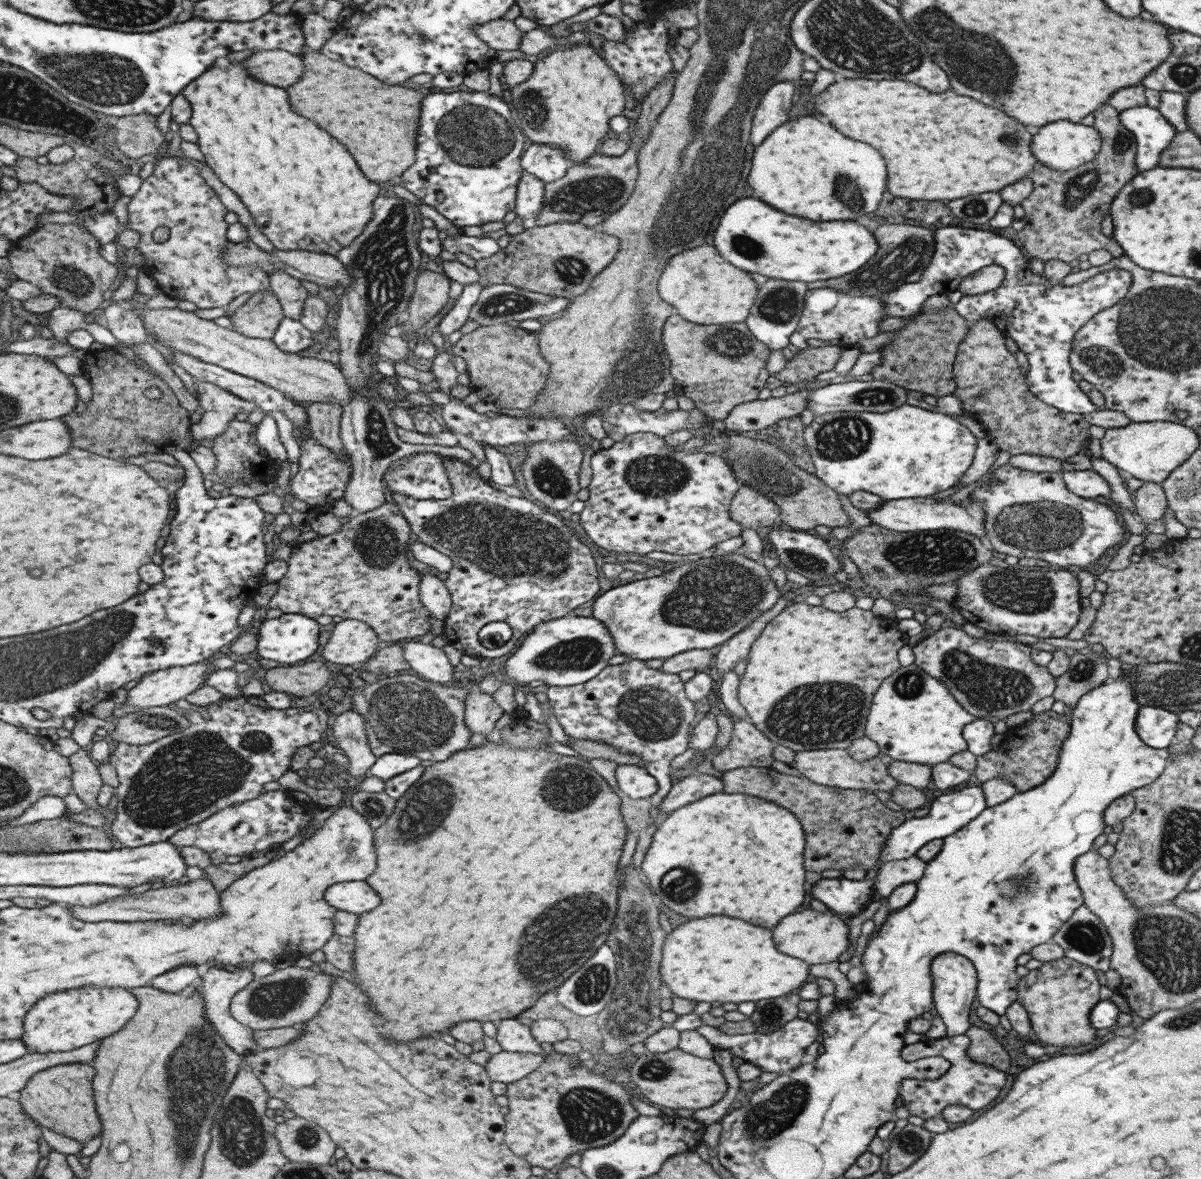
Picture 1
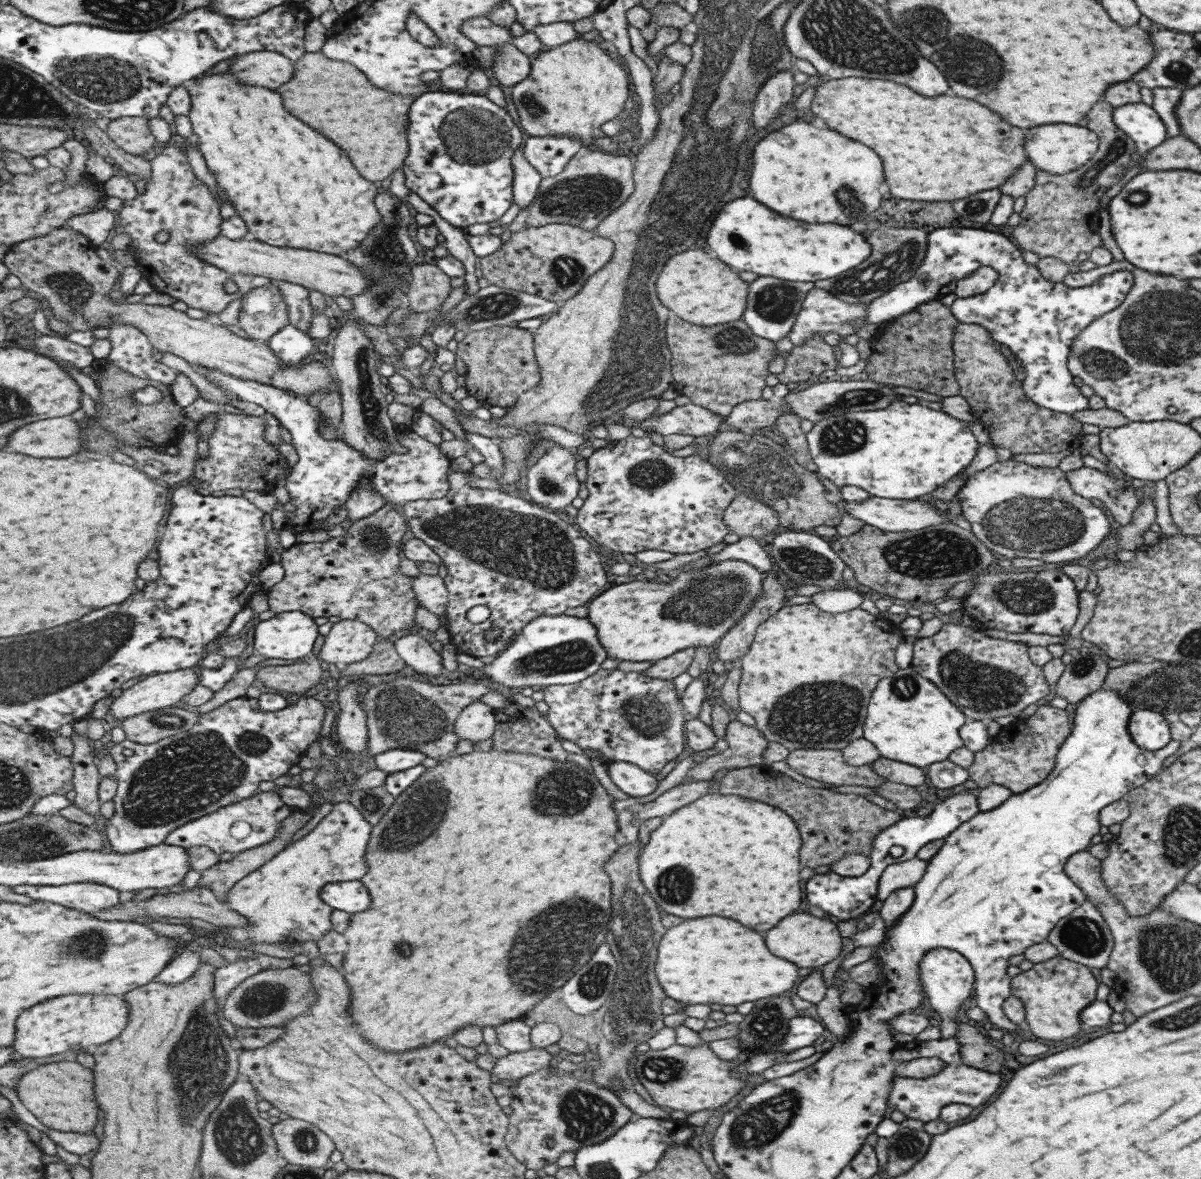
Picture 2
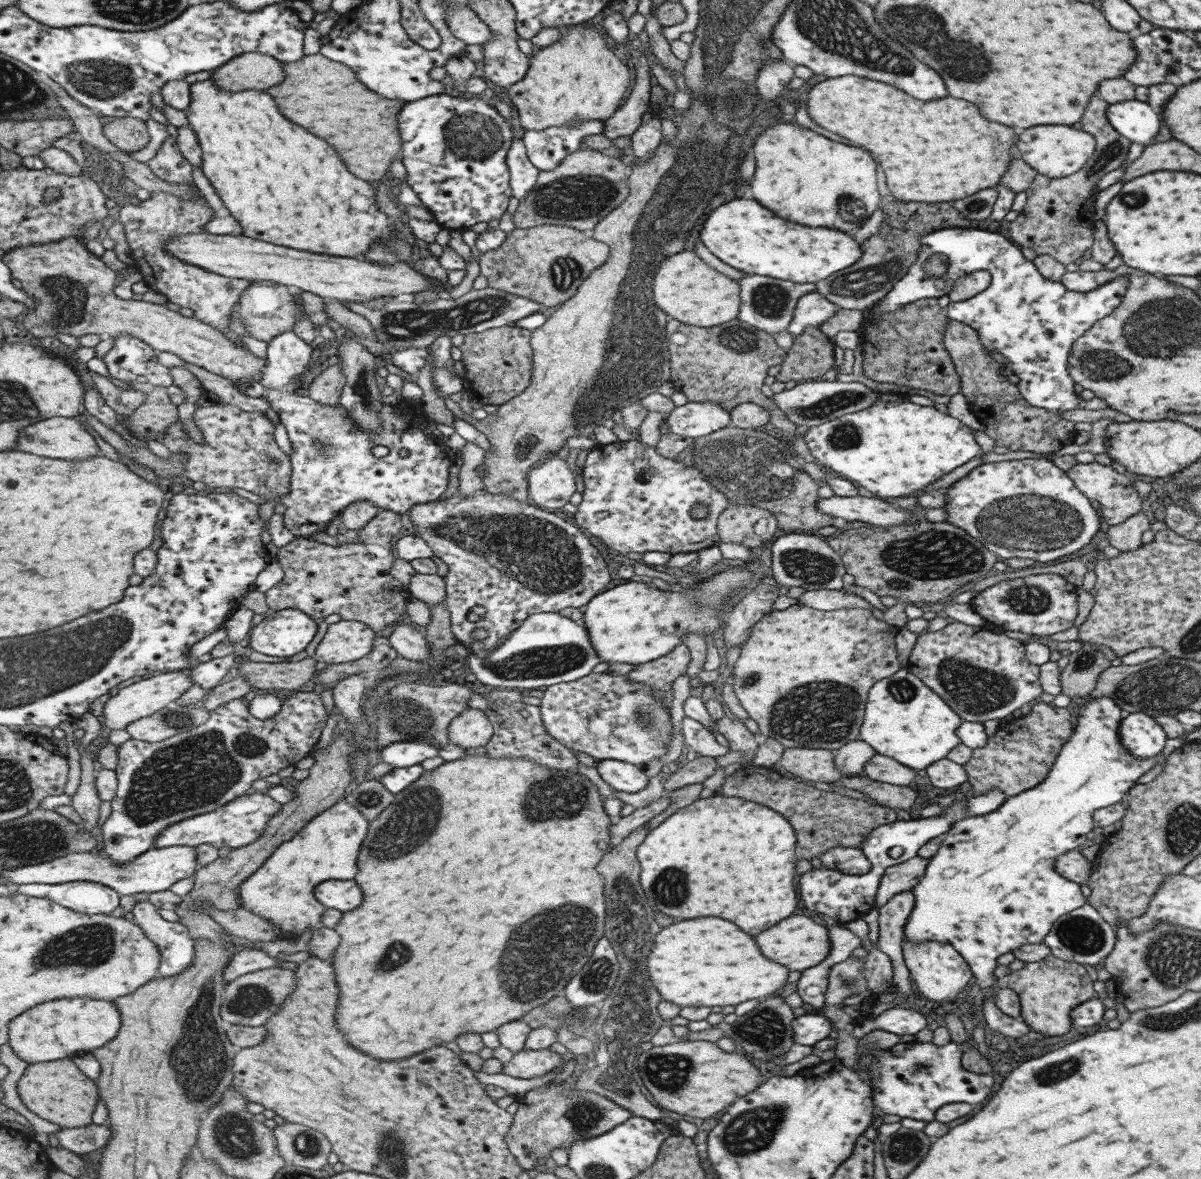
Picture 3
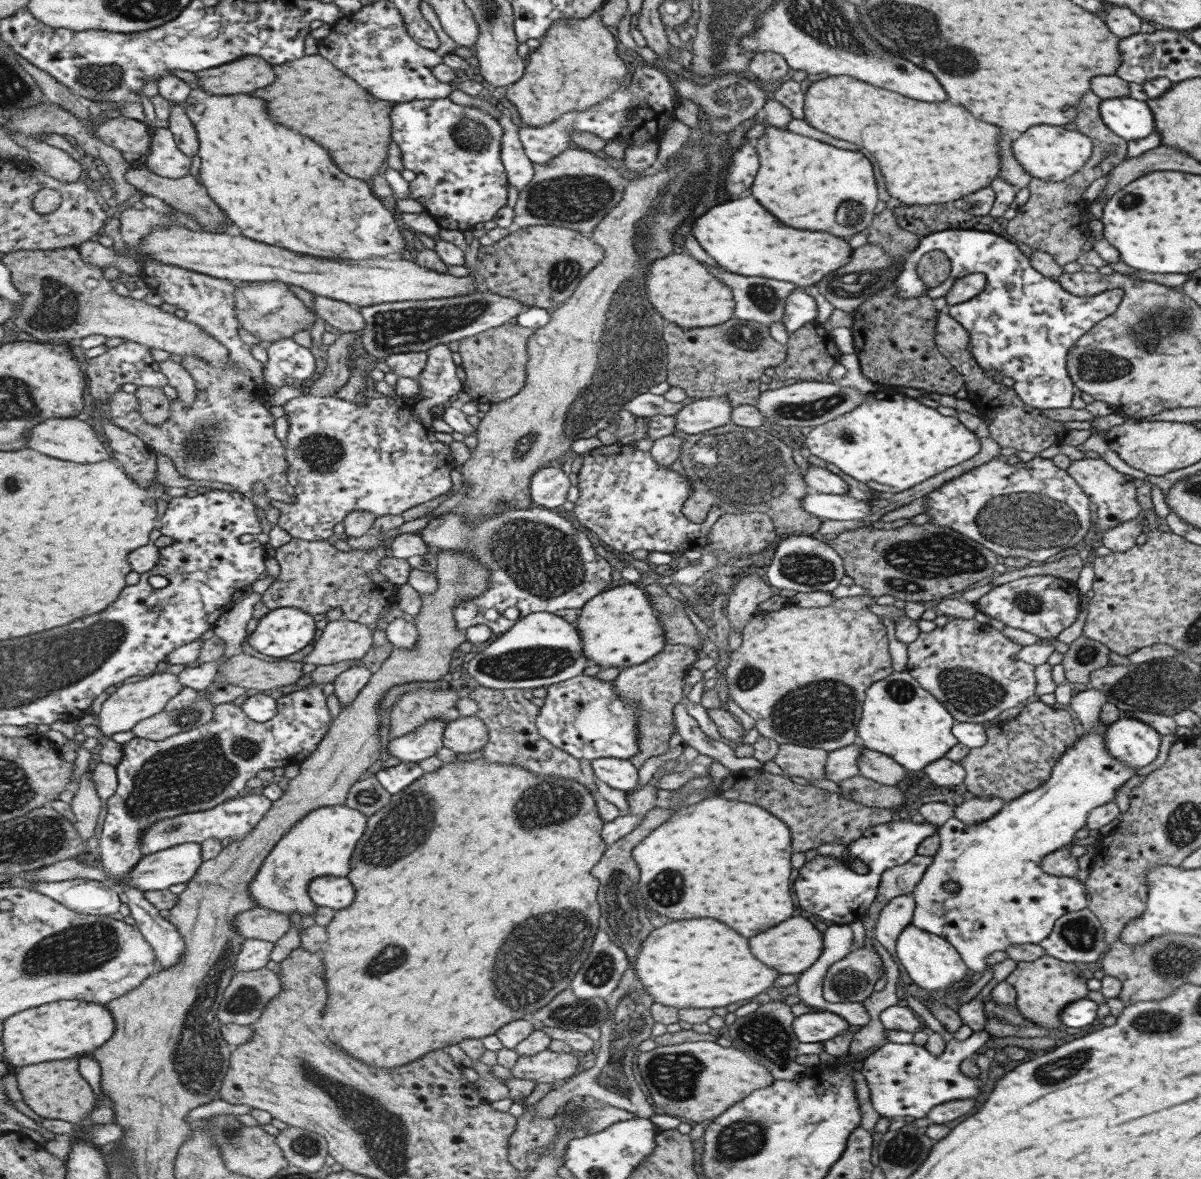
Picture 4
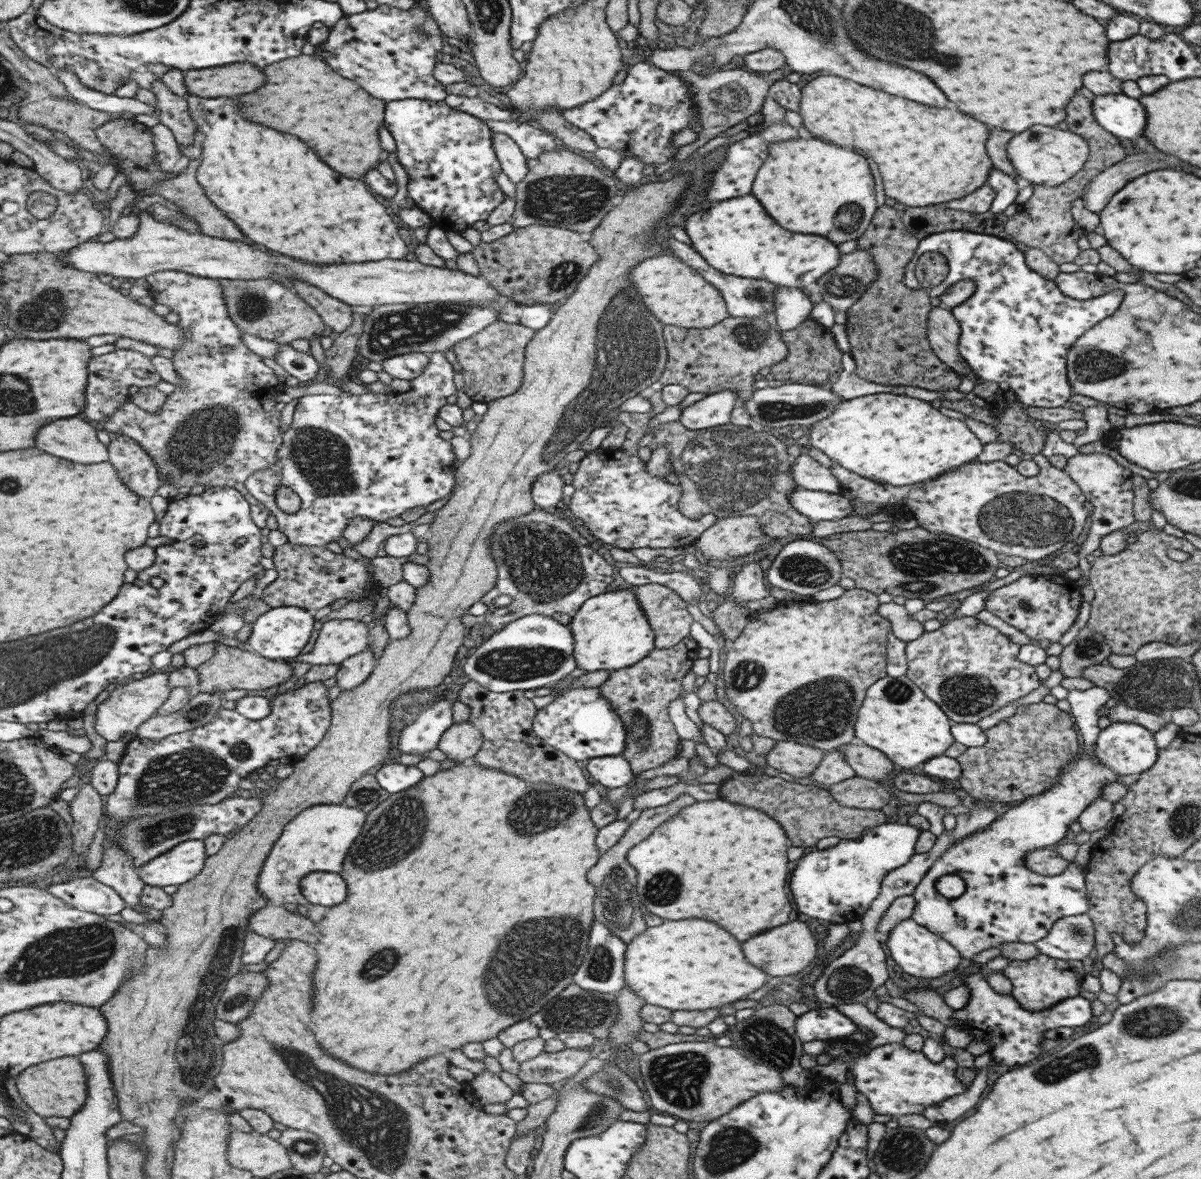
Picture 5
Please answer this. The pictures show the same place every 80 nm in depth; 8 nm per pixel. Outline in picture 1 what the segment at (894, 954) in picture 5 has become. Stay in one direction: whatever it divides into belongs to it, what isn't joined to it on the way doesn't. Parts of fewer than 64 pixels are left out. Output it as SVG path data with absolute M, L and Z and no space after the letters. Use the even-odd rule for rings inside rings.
M942 952L931 959L932 1006L944 1024L945 1037L963 1035L971 1026L967 1015L971 1012L973 1000L976 998L976 970L964 957L952 952Z

